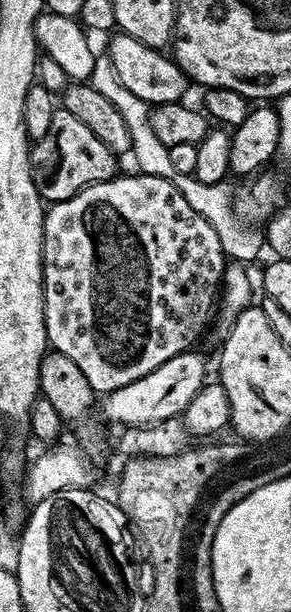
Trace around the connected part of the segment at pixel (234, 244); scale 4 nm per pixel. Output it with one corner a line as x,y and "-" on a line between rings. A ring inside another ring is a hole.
106,54
97,55
94,70
91,72
88,82
94,86
94,90
105,95
110,102
113,102
122,118
125,119
126,128
130,131
132,142
130,154
138,166
137,171
146,176
164,177
170,181
182,194
186,202
214,227
227,259
237,263
251,264
250,262
254,261
260,252
263,253
263,233
257,229
254,231
248,228
244,224
246,222
241,218
241,215
238,212
237,214
234,212
234,208
230,205
228,198
229,185
226,182
214,184
198,182
195,176
180,173
172,166
172,160
170,160
169,156
170,149
155,137
153,127
150,126
149,114
152,109
151,105
135,97
130,90
127,90
126,87
118,82
117,76
113,73
113,66

